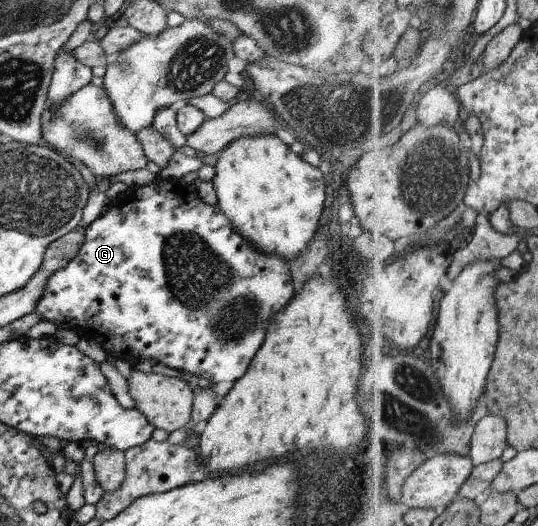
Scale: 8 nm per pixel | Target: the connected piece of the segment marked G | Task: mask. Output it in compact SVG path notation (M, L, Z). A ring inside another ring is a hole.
M156 177L152 182L145 186L131 186L123 194L119 194L103 211L96 219L89 223L84 230L84 241L83 244L79 247L75 258L72 258L61 270L54 272L48 279L44 288L43 296L39 299L39 302L36 302L36 307L32 312L35 312L39 315L40 319L48 320L55 324L56 328L65 328L73 330L77 333L78 338L85 338L85 340L93 340L95 344L99 344L106 354L115 354L115 356L121 360L126 360L131 365L134 365L139 359L149 359L154 360L156 363L162 364L163 366L168 366L173 370L180 370L183 372L189 372L189 374L195 374L195 376L200 376L206 381L209 381L211 385L217 384L217 382L235 382L235 379L241 378L247 370L248 364L250 363L253 354L257 352L257 348L261 346L263 342L263 330L267 326L269 316L275 314L275 310L283 308L291 296L293 296L293 285L292 280L289 278L290 272L288 269L288 263L283 257L280 257L276 254L263 254L259 252L255 247L250 247L248 242L240 236L238 232L234 231L234 228L231 226L229 219L217 208L216 204L206 204L203 203L197 193L193 184L187 184L182 179L161 179Z

